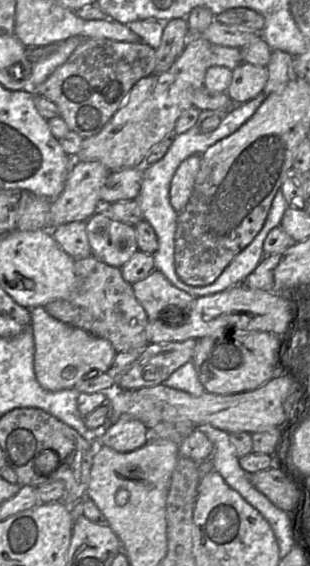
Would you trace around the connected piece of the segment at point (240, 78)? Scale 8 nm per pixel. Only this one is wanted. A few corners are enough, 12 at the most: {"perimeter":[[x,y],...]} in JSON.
{"perimeter":[[242,63],[226,94],[234,104],[263,91],[266,67]]}

